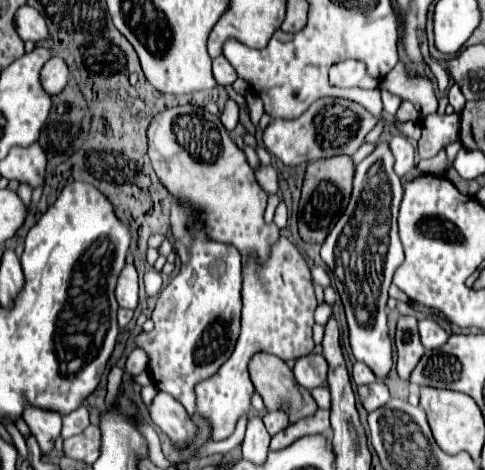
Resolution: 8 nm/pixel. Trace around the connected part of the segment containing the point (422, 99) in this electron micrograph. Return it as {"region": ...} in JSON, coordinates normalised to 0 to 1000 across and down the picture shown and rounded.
{"region":[[[821,134],[792,168],[788,168],[788,181],[829,206],[829,211],[841,211],[845,219],[854,219],[858,236],[866,249],[878,249],[887,240],[895,240],[903,232],[903,211],[895,202],[895,185],[887,177],[887,168],[858,168],[858,164],[845,164],[841,151],[833,147],[829,134]]]}

